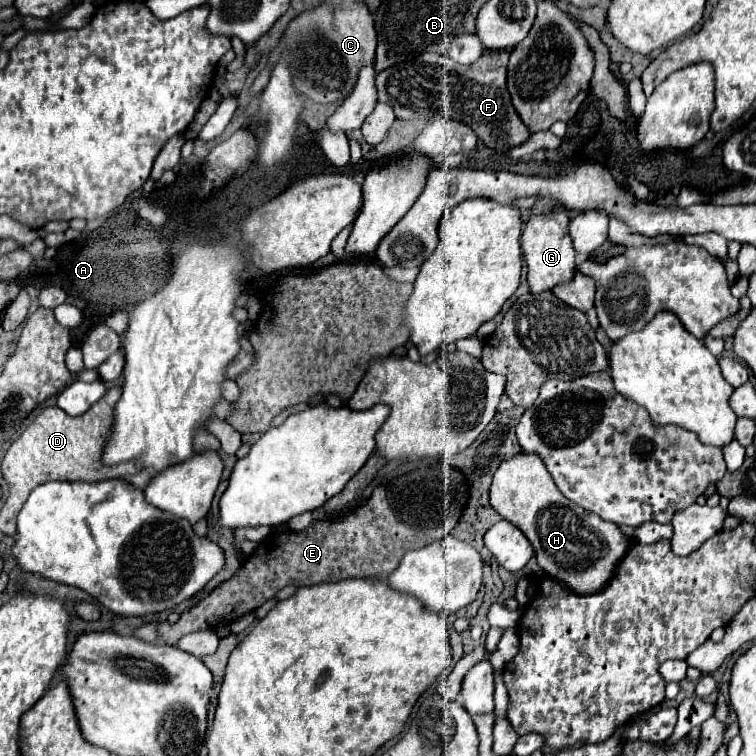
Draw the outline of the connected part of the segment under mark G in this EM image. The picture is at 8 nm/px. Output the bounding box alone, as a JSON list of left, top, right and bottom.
[522,212,576,294]

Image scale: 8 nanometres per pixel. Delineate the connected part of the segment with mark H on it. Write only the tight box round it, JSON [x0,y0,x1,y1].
[490,452,630,594]

